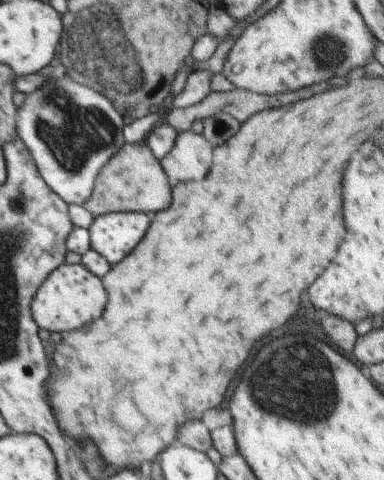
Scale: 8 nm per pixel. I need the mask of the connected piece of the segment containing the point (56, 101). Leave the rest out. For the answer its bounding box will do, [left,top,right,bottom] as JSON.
[16,64,125,205]

